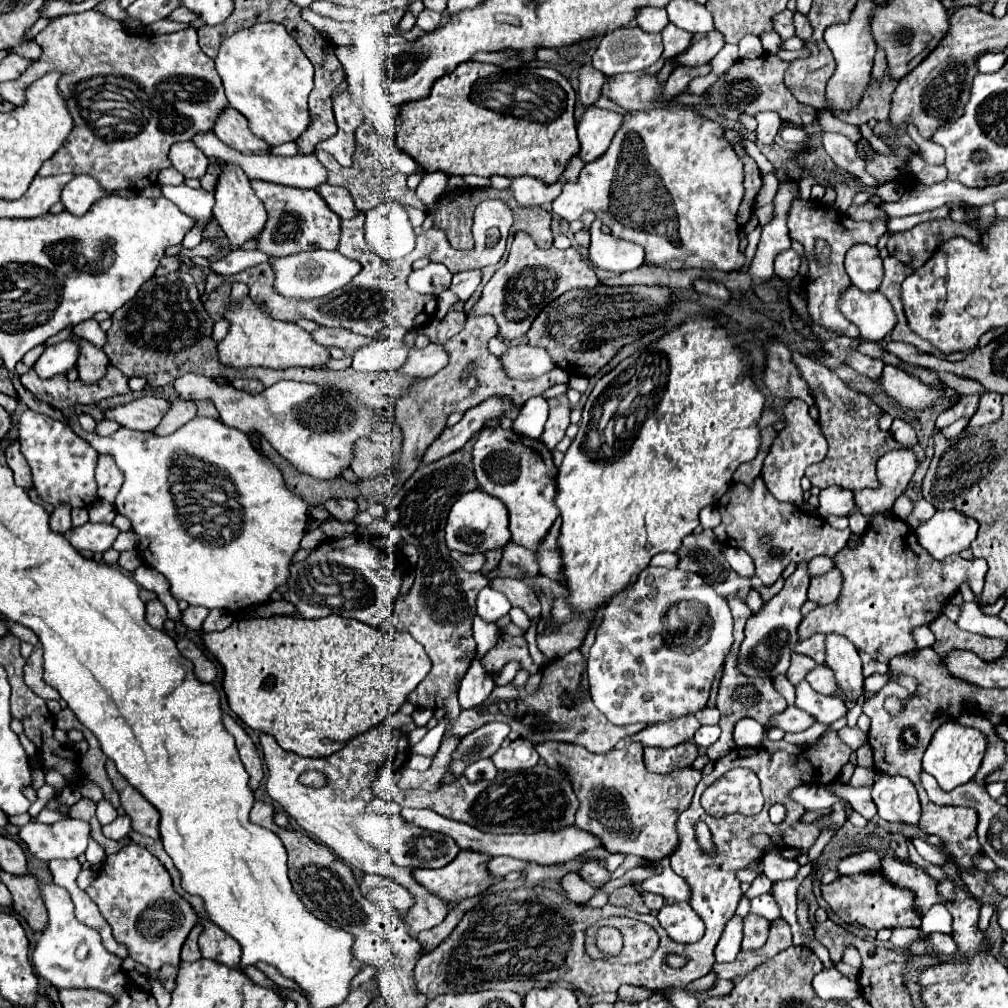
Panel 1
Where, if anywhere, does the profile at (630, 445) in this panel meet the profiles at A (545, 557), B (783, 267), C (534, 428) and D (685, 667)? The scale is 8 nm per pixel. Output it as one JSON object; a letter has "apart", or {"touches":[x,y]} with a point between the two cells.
{"A":{"touches":[559,549]},"B":"apart","C":"apart","D":{"touches":[627,587]}}

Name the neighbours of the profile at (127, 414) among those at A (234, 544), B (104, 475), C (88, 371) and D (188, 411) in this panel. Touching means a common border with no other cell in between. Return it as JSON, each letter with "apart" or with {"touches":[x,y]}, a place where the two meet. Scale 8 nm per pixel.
{"A":{"touches":[135,430]},"B":"apart","C":"apart","D":{"touches":[163,417]}}

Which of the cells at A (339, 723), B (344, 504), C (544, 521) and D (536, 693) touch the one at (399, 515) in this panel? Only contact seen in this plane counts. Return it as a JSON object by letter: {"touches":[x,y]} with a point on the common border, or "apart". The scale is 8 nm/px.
{"A":{"touches":[410,635]},"B":"apart","C":{"touches":[472,465]},"D":{"touches":[452,726]}}

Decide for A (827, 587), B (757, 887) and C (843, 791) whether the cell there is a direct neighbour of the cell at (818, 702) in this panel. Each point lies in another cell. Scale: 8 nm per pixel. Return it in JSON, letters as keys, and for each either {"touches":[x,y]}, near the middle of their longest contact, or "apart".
{"A":"apart","B":"apart","C":"apart"}

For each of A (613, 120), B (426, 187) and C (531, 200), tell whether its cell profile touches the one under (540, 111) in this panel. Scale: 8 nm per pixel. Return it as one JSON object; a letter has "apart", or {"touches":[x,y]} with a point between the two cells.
{"A":{"touches":[577,138]},"B":{"touches":[440,171]},"C":{"touches":[536,178]}}

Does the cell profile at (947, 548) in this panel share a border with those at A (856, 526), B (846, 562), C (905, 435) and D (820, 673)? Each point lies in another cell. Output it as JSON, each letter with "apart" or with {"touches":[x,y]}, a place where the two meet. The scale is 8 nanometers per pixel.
{"A":"apart","B":{"touches":[928,552]},"C":"apart","D":"apart"}

